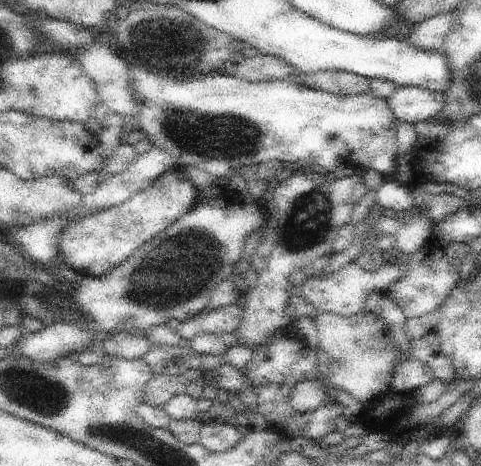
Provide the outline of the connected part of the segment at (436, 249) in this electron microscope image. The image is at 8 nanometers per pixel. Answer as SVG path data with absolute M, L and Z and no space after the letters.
M433 235L423 249L409 256L400 256L394 249L392 251L397 257L396 264L406 264L409 267L409 272L388 289L388 293L398 303L405 317L417 318L439 309L461 278L459 276L461 260L455 261L448 258L444 252L444 246L440 245Z

